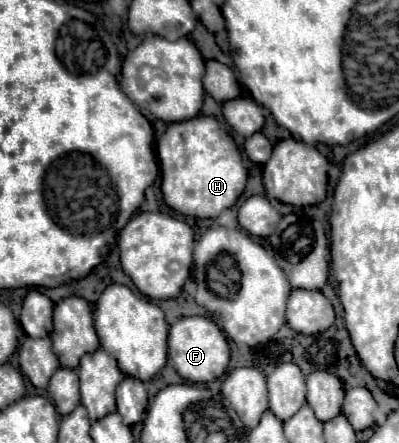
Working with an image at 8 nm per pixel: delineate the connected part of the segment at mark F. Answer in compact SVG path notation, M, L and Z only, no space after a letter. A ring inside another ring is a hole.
M204 316L180 318L168 334L168 358L176 372L190 382L212 382L220 378L230 362L230 346L222 330Z

